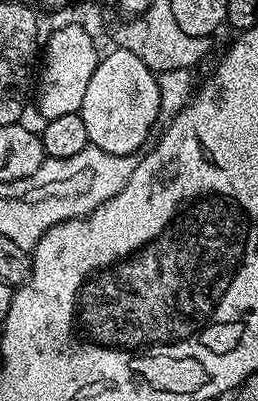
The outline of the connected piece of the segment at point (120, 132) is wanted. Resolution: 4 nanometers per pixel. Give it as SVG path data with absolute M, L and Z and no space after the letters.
M121 49L113 50L107 55L105 52L99 58L96 73L92 73L92 81L88 81L88 90L84 93L80 114L93 146L104 149L104 153L109 155L134 155L143 150L142 142L149 137L154 122L160 119L162 94L158 88L158 75L150 71L149 66L140 57Z

